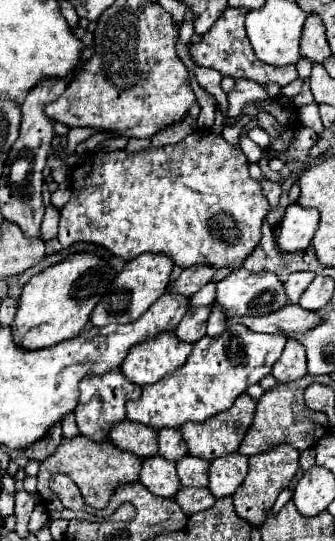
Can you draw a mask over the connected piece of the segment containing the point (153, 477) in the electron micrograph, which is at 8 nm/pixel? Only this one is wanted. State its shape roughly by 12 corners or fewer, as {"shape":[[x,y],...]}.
{"shape":[[143,459],[139,481],[157,497],[175,497],[175,463]]}

